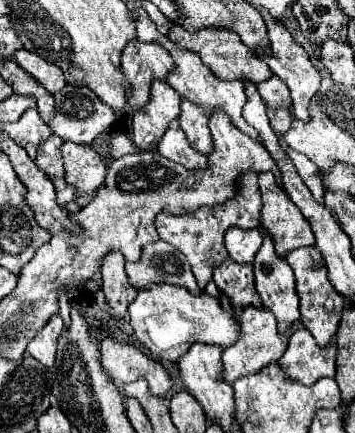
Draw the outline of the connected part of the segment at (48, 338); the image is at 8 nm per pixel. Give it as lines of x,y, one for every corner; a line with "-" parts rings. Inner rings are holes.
53,316
45,328
29,342
27,354
31,354
35,360
39,360
43,366
53,366
55,362
55,352
57,352
57,340
63,334
65,326
61,316

